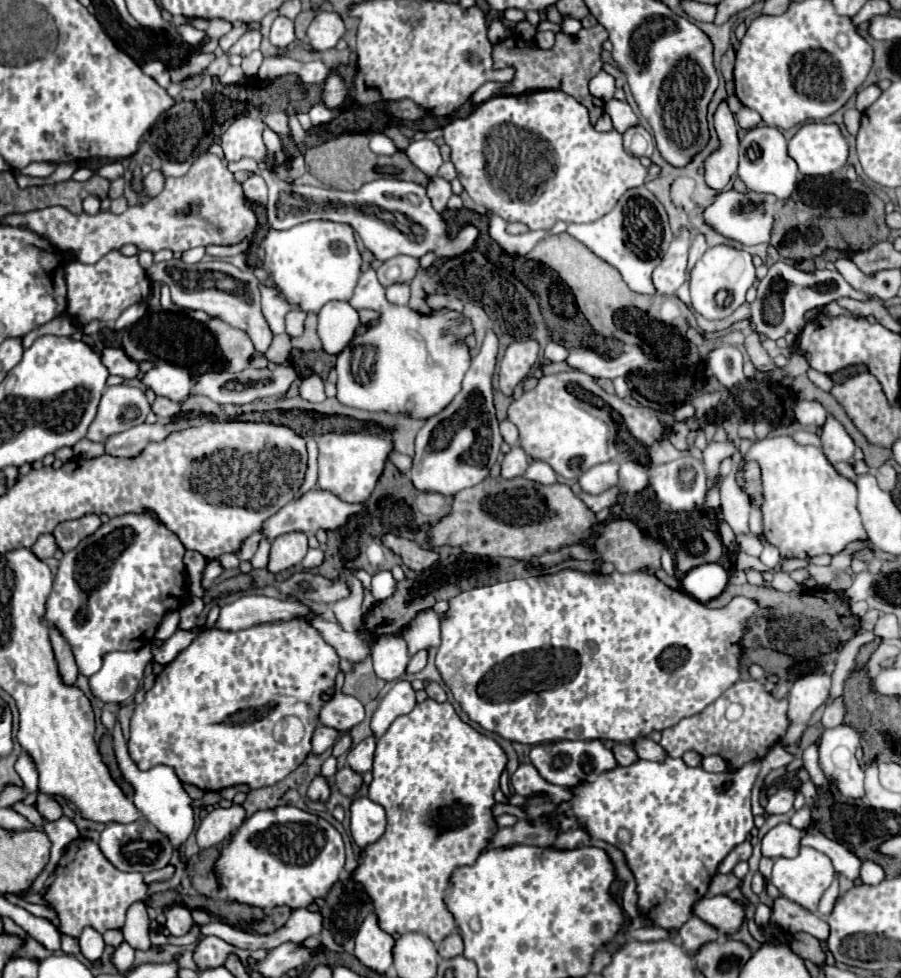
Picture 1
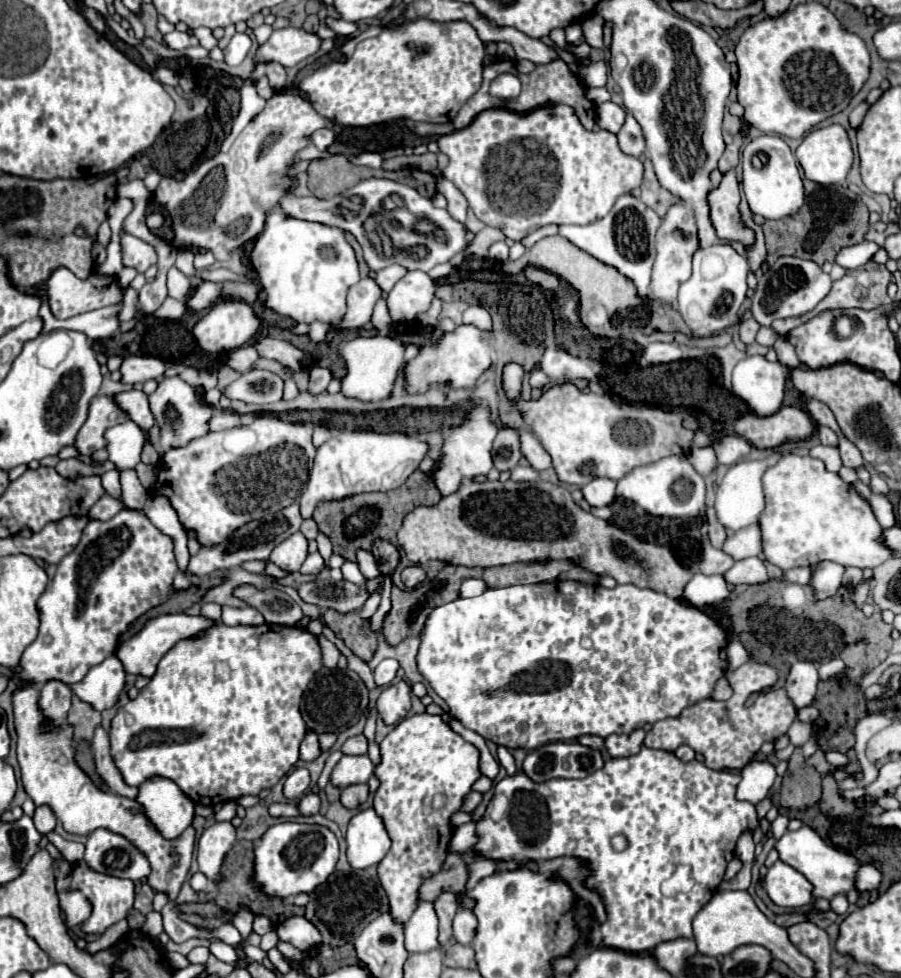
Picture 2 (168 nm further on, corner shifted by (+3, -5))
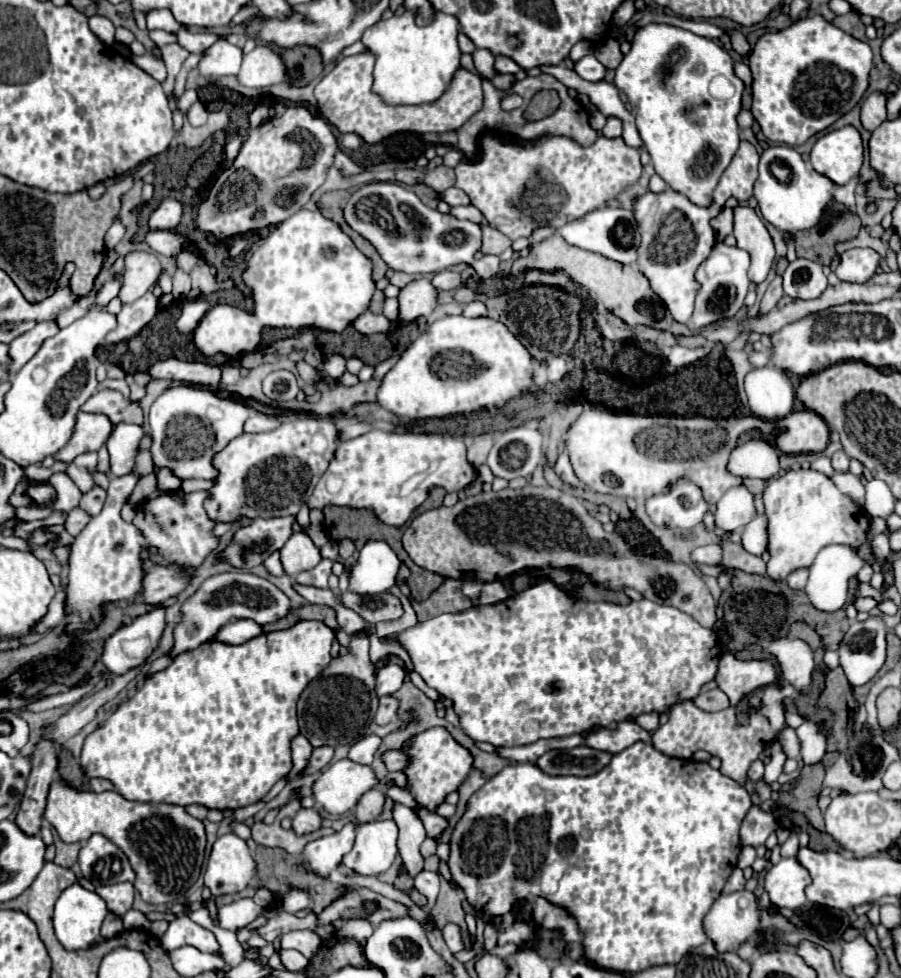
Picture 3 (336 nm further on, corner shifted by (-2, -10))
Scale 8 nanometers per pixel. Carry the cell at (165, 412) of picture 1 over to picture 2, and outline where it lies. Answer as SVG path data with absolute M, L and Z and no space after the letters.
M127 391L127 393L119 393L115 395L117 405L129 413L131 421L137 423L141 429L151 429L155 425L155 417L149 409L149 401L147 395L143 391Z

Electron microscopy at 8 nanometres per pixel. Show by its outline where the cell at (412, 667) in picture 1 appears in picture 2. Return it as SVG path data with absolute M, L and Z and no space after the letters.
M405 681L389 685L377 699L377 713L385 725L397 725L411 709L411 687Z

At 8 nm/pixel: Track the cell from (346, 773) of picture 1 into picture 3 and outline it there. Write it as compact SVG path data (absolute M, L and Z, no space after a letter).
M378 788L368 790L368 792L360 798L360 802L358 802L358 806L356 806L356 812L354 812L356 820L358 820L360 824L376 820L376 818L382 814L384 800L386 800L386 796L384 796L384 792L380 792Z

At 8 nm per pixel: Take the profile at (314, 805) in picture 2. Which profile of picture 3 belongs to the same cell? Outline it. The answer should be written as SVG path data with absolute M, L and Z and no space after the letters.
M302 808L298 810L298 814L292 818L292 830L302 836L302 834L308 834L308 832L314 832L320 828L320 814L314 810L314 808Z

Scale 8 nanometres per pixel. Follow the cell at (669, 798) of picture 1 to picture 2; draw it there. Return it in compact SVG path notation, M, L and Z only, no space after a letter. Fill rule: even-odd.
M643 747L639 755L607 759L603 769L587 775L585 779L551 779L535 783L519 771L515 777L505 777L497 783L495 799L491 799L485 815L477 821L479 841L475 843L475 849L483 857L505 861L543 861L561 855L587 859L593 869L587 885L599 891L609 911L609 919L601 925L603 945L627 953L647 953L663 941L693 937L691 921L715 895L723 881L725 867L733 859L737 839L743 833L755 833L759 829L755 805L735 797L739 781L739 773L715 771L699 761L683 763L669 751L655 751L647 747ZM615 833L623 833L629 839L629 847L623 853L615 853L609 843ZM677 865L691 867L695 885L685 895L665 897L659 885L673 875Z

